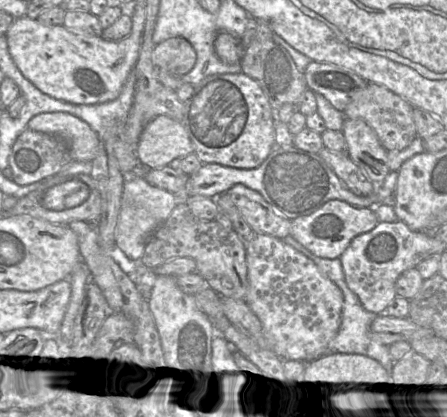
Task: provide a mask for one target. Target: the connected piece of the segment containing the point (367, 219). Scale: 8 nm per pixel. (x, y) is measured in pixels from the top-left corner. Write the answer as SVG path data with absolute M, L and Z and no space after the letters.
M330 200L310 215L292 219L290 236L315 256L337 259L355 237L371 231L379 222L370 209L355 208L340 200Z

